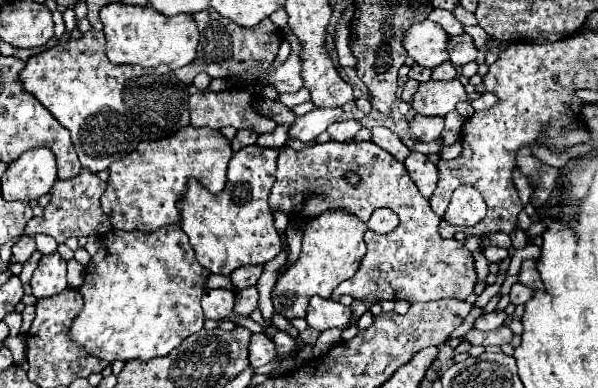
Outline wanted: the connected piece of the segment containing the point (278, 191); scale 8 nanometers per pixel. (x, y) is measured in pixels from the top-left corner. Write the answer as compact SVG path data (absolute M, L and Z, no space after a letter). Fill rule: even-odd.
M371 141L313 143L303 151L285 147L277 161L277 181L271 189L269 203L273 213L281 209L291 221L299 219L301 223L331 209L345 209L361 221L369 221L371 213L381 207L399 215L399 225L391 233L365 233L367 255L363 257L359 271L349 281L337 285L331 299L351 295L353 299L365 299L371 303L379 303L383 299L405 299L409 303L417 303L467 299L473 293L477 273L471 251L457 239L439 237L441 217L431 211L429 199L421 197L405 165ZM345 171L359 173L361 183L357 187L349 185L343 177Z

